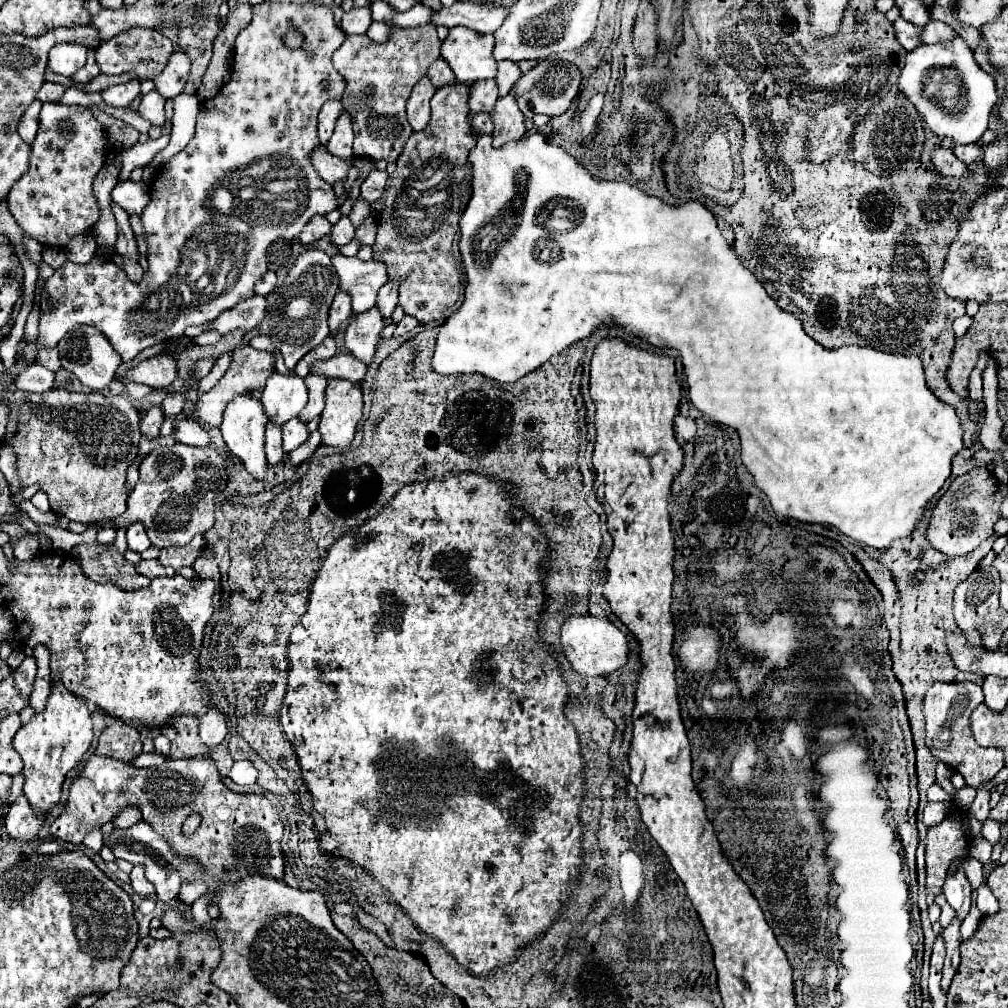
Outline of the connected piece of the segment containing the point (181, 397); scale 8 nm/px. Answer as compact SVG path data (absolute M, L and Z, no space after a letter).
M185 392L169 394L169 396L163 400L163 404L161 404L163 416L165 416L165 418L175 418L175 416L183 410L183 402L185 402Z

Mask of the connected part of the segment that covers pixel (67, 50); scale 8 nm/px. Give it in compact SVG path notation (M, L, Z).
M55 44L49 52L49 68L57 74L71 76L87 60L87 48L81 44Z

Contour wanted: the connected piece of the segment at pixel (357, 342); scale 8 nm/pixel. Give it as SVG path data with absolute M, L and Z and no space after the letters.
M371 308L363 314L357 314L357 318L345 330L345 346L353 356L363 360L365 364L371 364L383 328L385 324L379 308Z

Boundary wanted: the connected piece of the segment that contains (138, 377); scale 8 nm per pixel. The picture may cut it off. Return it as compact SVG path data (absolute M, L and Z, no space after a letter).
M159 354L139 362L125 374L125 382L137 382L151 388L167 388L177 376L177 364L171 356Z

